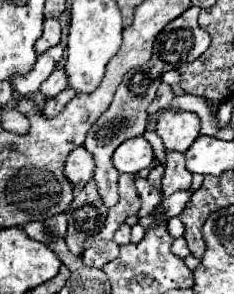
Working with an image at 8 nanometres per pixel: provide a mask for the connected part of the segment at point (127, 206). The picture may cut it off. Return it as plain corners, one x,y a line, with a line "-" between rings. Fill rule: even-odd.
120,174
118,188
120,188
120,200
118,200
118,204
114,208
108,210
108,218
106,218
104,228
92,240
96,240
96,238
112,238
114,232
122,226
122,222
128,216
132,216
132,214
136,214
140,210
140,200
138,200
138,194
136,194
136,188
134,188
134,176
132,174

